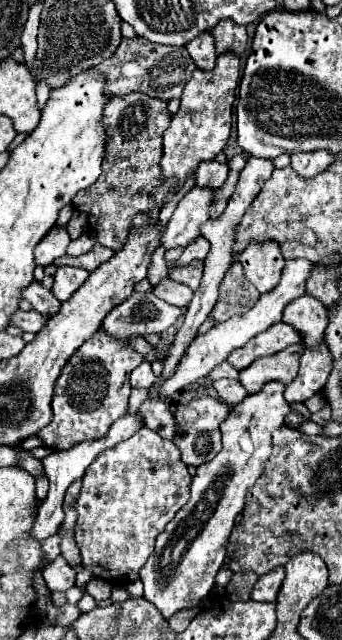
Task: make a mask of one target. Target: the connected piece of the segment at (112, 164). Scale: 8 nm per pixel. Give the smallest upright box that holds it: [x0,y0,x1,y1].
[73,93,169,249]

